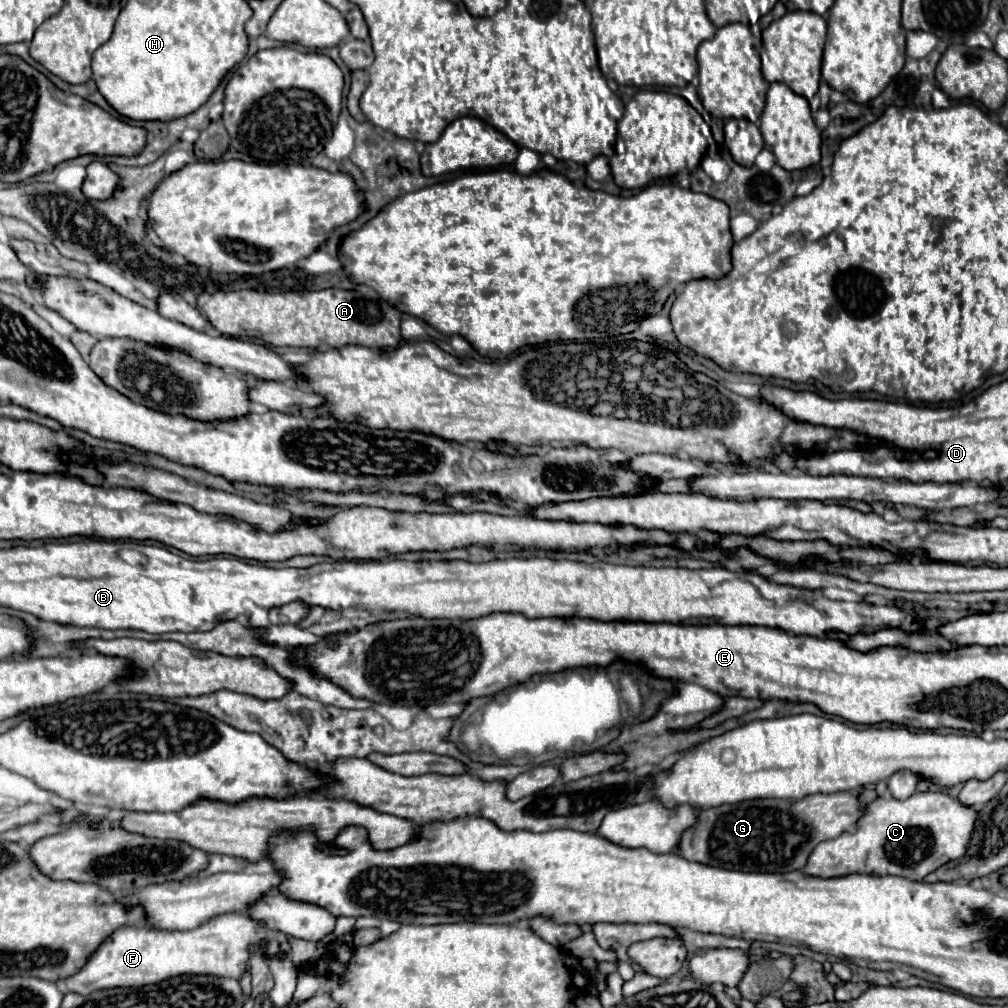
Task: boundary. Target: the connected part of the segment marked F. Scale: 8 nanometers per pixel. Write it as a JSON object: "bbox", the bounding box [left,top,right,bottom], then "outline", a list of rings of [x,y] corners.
{"bbox":[64,912,290,996],"outline":[[[226,912],[226,916],[214,916],[214,920],[206,920],[206,924],[200,924],[194,930],[154,930],[150,926],[122,926],[116,928],[86,960],[86,964],[74,974],[64,978],[64,984],[68,992],[78,992],[80,996],[88,996],[90,992],[102,990],[102,988],[138,988],[146,984],[158,984],[166,978],[180,976],[180,974],[214,974],[224,978],[240,978],[244,972],[250,970],[248,964],[248,946],[258,944],[260,940],[266,940],[266,946],[258,950],[258,954],[276,954],[276,952],[290,952],[288,942],[280,934],[270,934],[268,928],[250,916],[246,912]]]}

